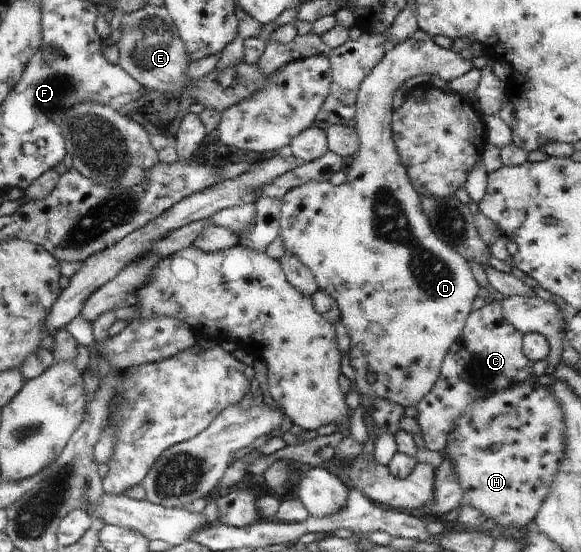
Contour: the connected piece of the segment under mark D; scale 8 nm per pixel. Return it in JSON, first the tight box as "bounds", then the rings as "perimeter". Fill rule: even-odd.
{"bounds":[280,31,483,457],"perimeter":[[[417,31],[407,42],[386,51],[386,56],[363,81],[356,103],[356,129],[360,138],[359,152],[349,160],[345,170],[347,179],[341,185],[329,181],[310,182],[297,187],[282,198],[280,235],[286,244],[286,252],[296,254],[312,271],[320,290],[329,293],[339,305],[342,322],[351,338],[349,357],[356,370],[356,388],[364,393],[366,412],[363,422],[369,439],[362,454],[374,457],[374,442],[370,430],[377,424],[372,418],[379,399],[389,399],[400,404],[416,407],[422,398],[436,386],[442,374],[442,364],[466,327],[475,298],[483,293],[471,266],[456,249],[451,248],[434,231],[429,217],[422,207],[422,197],[411,182],[406,165],[402,163],[392,131],[394,116],[393,96],[413,77],[431,75],[453,82],[473,69],[473,64],[463,60],[459,53],[442,49],[433,42],[430,34]],[[373,326],[381,326],[384,333],[373,332]]]}

